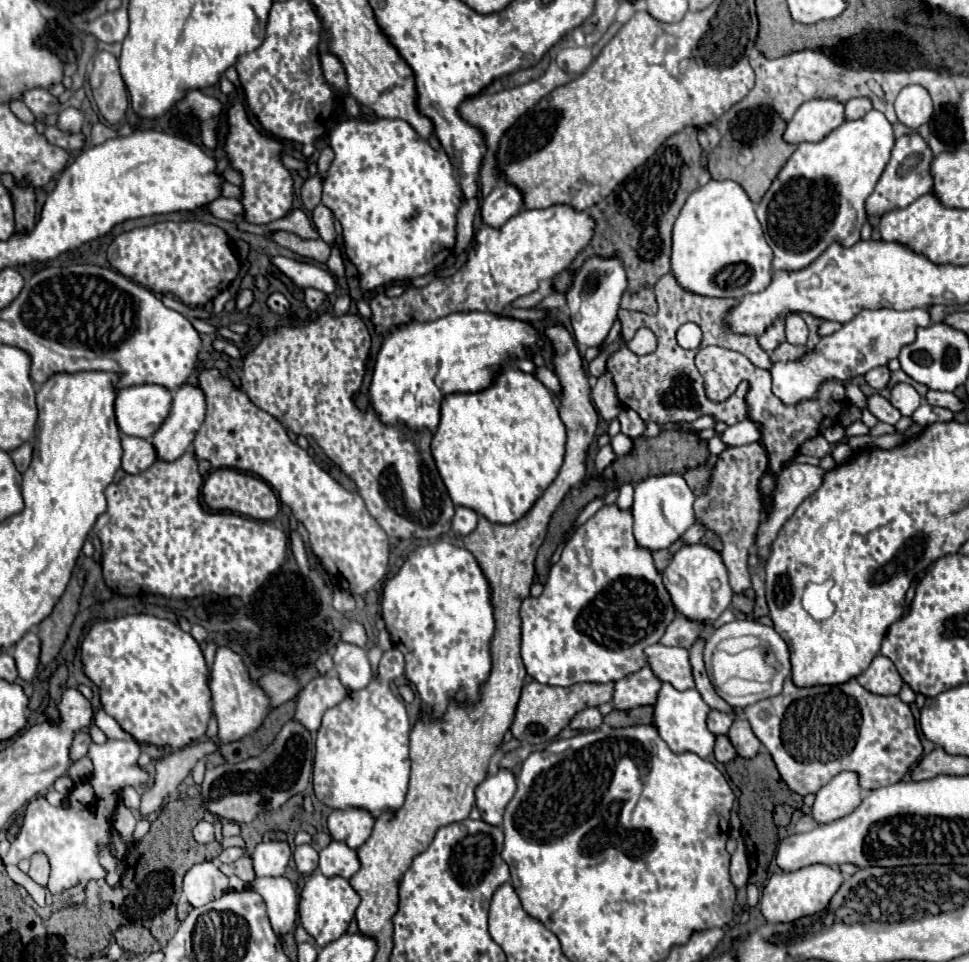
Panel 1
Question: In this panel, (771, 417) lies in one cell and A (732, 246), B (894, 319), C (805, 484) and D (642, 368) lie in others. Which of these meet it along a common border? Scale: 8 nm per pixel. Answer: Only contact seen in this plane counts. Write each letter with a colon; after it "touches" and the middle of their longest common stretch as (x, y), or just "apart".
A: apart
B: touches (799, 401)
C: touches (782, 468)
D: touches (745, 397)

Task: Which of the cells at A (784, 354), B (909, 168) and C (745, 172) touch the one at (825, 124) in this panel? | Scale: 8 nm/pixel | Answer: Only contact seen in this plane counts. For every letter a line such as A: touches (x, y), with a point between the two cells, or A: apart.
A: apart
B: apart
C: touches (784, 138)

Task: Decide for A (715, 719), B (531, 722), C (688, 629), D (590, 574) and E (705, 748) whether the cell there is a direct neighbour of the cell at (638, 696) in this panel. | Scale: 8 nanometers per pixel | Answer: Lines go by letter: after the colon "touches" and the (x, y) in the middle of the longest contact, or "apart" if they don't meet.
A: apart
B: touches (613, 691)
C: apart
D: touches (631, 673)
E: touches (657, 694)

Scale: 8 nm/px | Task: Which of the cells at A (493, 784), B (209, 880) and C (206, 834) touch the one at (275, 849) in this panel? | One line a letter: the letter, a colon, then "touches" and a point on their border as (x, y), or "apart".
A: apart
B: apart
C: apart

